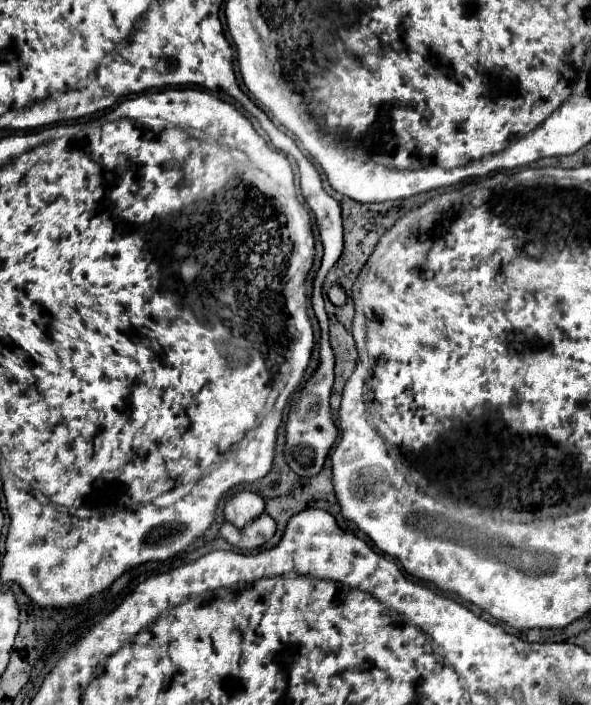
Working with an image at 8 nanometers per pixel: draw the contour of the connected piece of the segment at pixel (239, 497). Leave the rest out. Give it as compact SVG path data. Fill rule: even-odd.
M237 491L235 495L231 495L225 501L223 511L225 511L227 521L231 521L235 527L243 527L251 519L259 517L263 507L265 507L265 501L257 493L253 493L253 491Z

